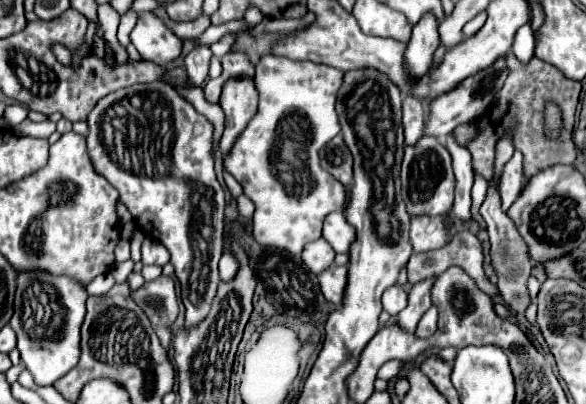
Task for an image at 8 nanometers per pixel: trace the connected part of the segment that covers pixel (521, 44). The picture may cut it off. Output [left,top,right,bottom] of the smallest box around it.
[511,18,535,62]

